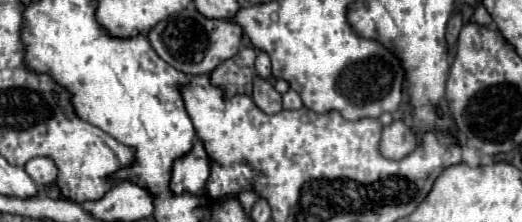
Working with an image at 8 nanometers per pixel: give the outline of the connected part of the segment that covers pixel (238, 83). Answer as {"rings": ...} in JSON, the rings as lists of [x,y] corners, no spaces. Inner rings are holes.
{"rings":[[[251,47],[241,49],[235,57],[231,57],[229,61],[223,61],[211,73],[211,81],[219,85],[227,97],[235,93],[249,95],[253,85],[253,57],[255,57],[255,49]]]}

